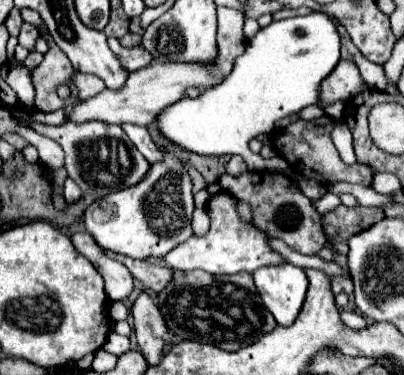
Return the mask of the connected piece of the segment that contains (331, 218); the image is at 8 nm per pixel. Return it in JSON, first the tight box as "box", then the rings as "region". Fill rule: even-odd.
{"box":[322,206,384,252],"region":[[[338,206],[322,216],[322,228],[328,244],[340,252],[348,252],[348,238],[356,232],[362,232],[364,228],[370,228],[372,224],[380,222],[384,218],[382,208],[362,208],[362,206]]]}

